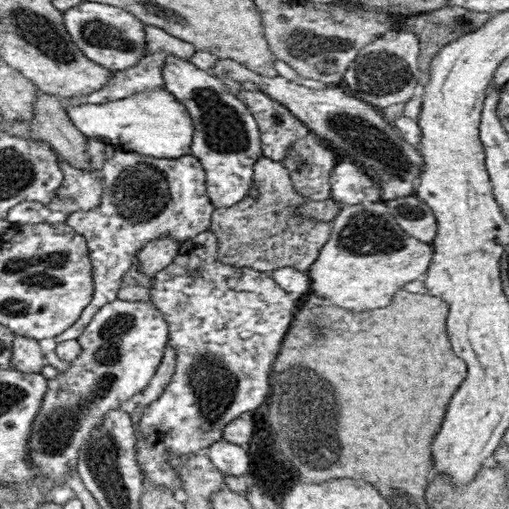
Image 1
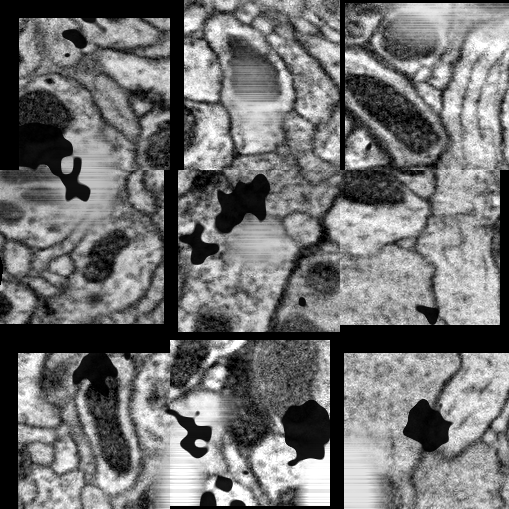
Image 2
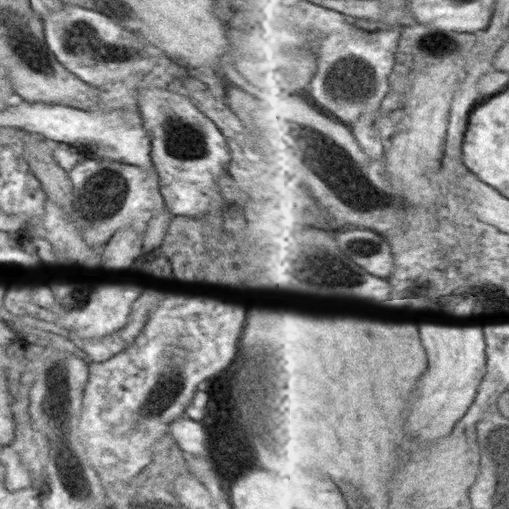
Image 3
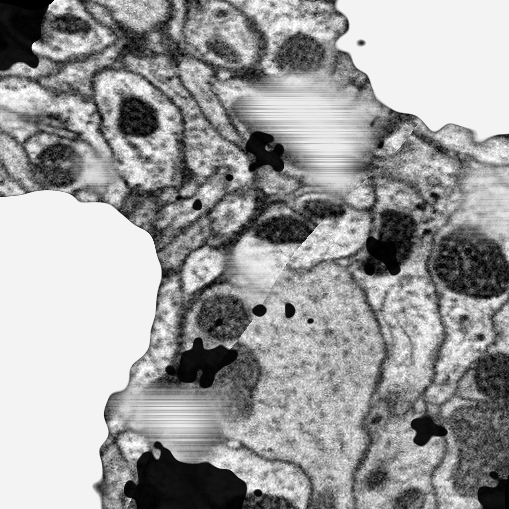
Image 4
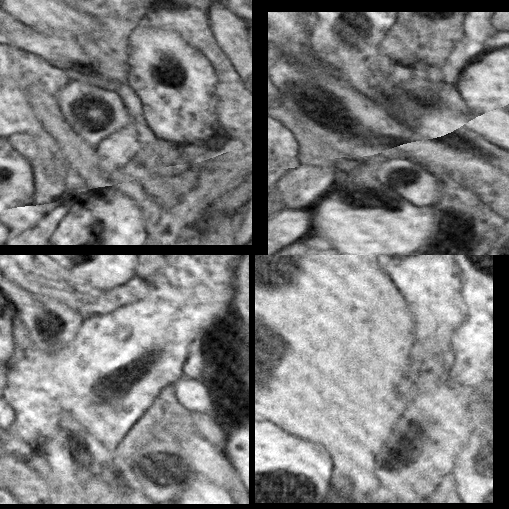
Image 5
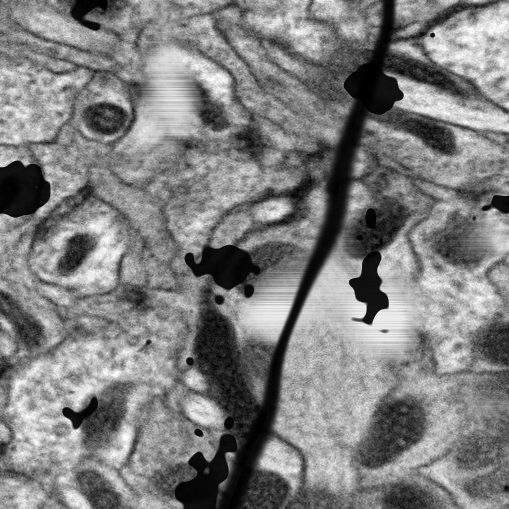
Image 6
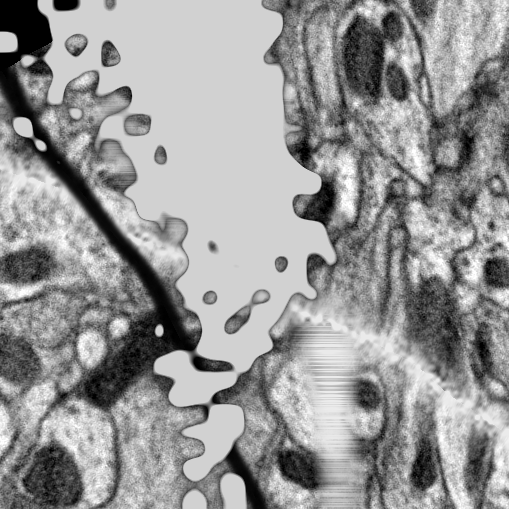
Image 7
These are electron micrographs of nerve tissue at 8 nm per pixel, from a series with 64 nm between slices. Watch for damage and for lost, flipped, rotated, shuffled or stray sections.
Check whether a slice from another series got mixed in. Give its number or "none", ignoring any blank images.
none

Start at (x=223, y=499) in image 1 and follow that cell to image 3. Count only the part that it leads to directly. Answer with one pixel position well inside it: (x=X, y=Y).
(x=195, y=495)

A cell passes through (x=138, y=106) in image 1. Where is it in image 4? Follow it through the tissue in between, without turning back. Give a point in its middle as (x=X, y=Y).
(x=26, y=97)

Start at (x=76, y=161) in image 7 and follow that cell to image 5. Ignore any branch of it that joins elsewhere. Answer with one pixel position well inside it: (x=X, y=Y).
(x=17, y=263)

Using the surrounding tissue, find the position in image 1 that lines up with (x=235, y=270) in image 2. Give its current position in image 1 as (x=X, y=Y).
(x=231, y=330)

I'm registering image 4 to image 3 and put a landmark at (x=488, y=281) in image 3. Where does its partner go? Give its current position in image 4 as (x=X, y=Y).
(x=465, y=217)

